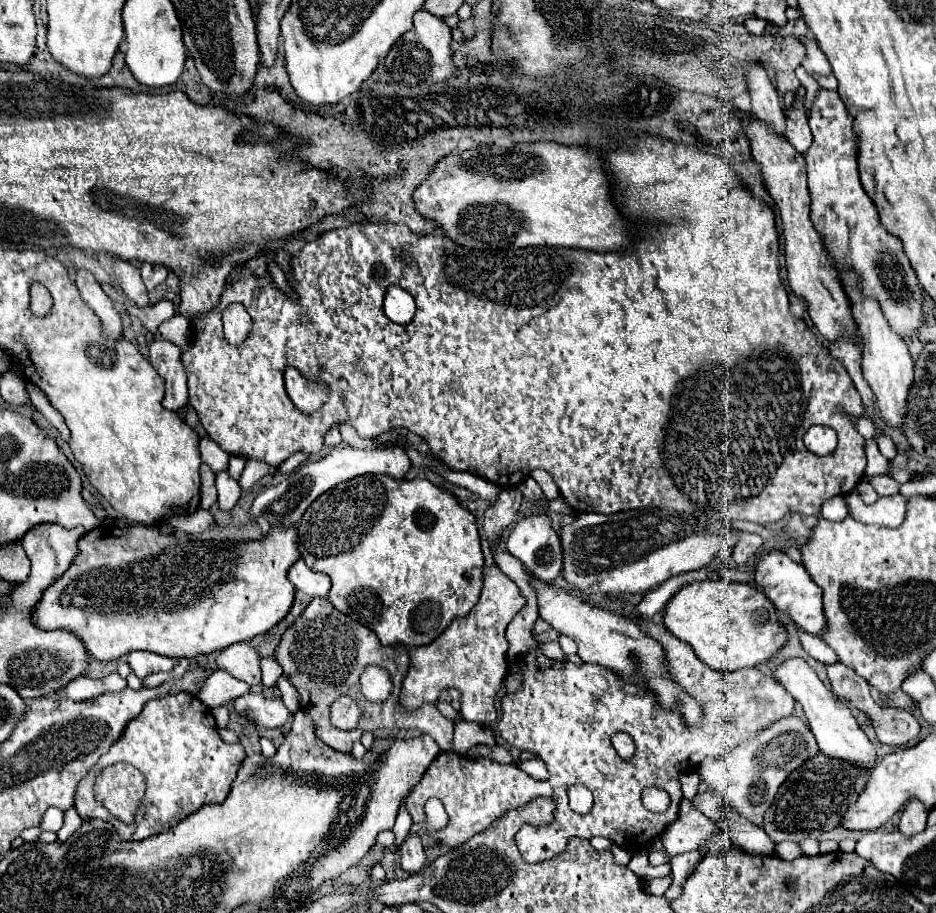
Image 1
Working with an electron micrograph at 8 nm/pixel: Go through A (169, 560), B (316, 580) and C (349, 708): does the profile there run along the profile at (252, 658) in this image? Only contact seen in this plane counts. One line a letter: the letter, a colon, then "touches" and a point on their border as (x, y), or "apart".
A: touches (228, 646)
B: apart
C: apart

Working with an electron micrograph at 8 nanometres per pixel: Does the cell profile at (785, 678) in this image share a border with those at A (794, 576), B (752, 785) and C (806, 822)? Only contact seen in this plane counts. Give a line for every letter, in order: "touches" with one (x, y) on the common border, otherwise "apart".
A: apart
B: touches (813, 735)
C: touches (845, 760)

